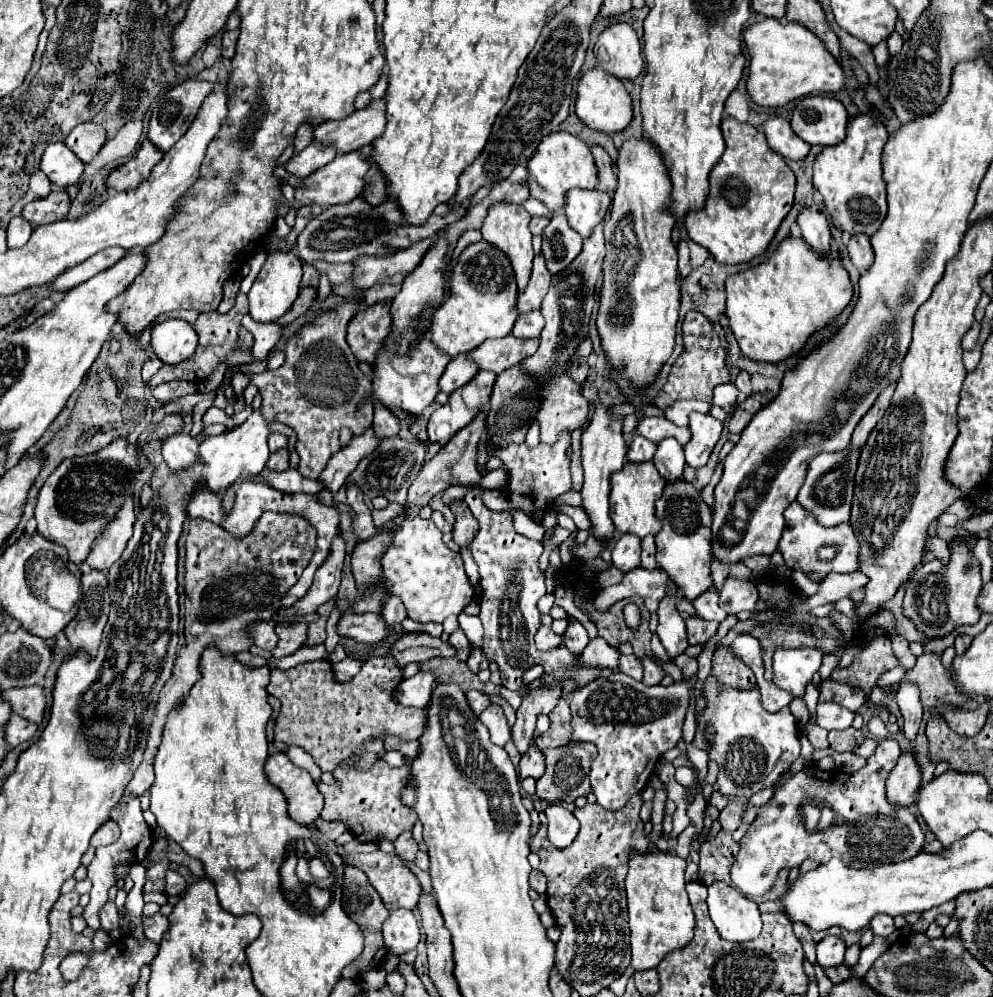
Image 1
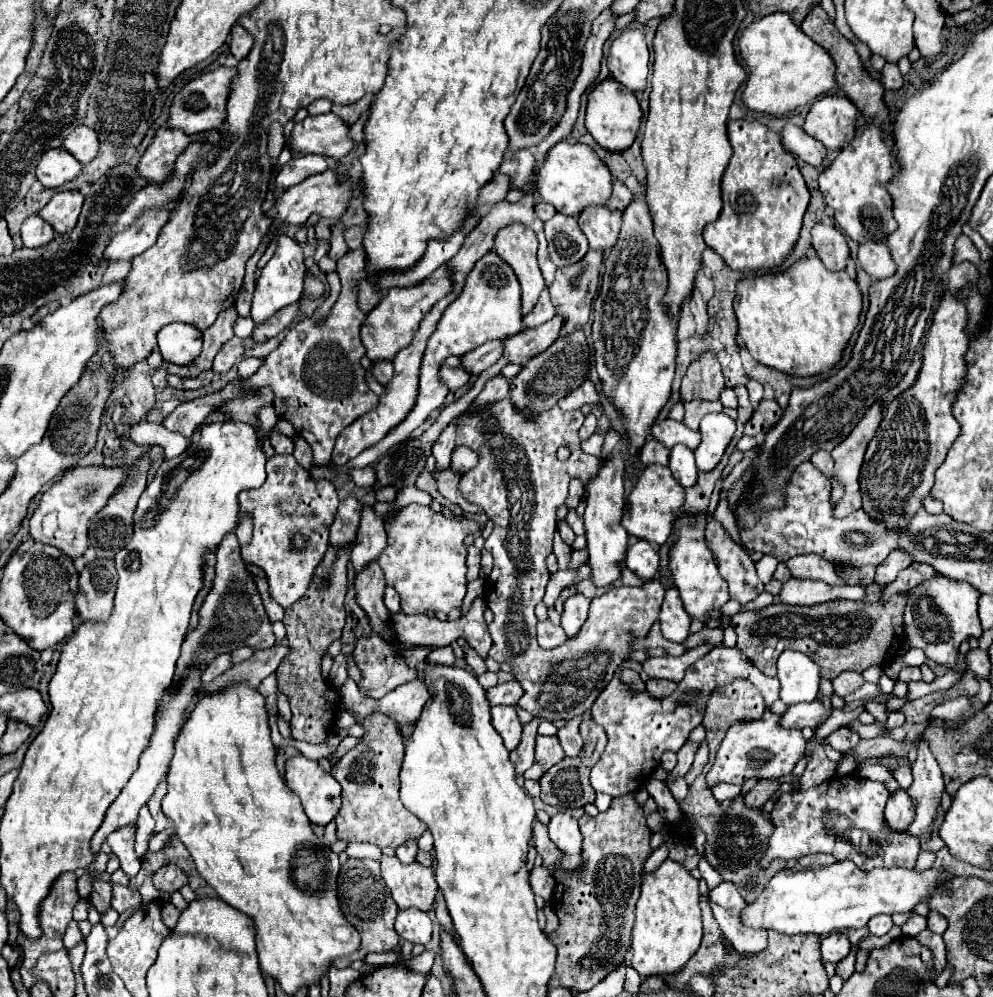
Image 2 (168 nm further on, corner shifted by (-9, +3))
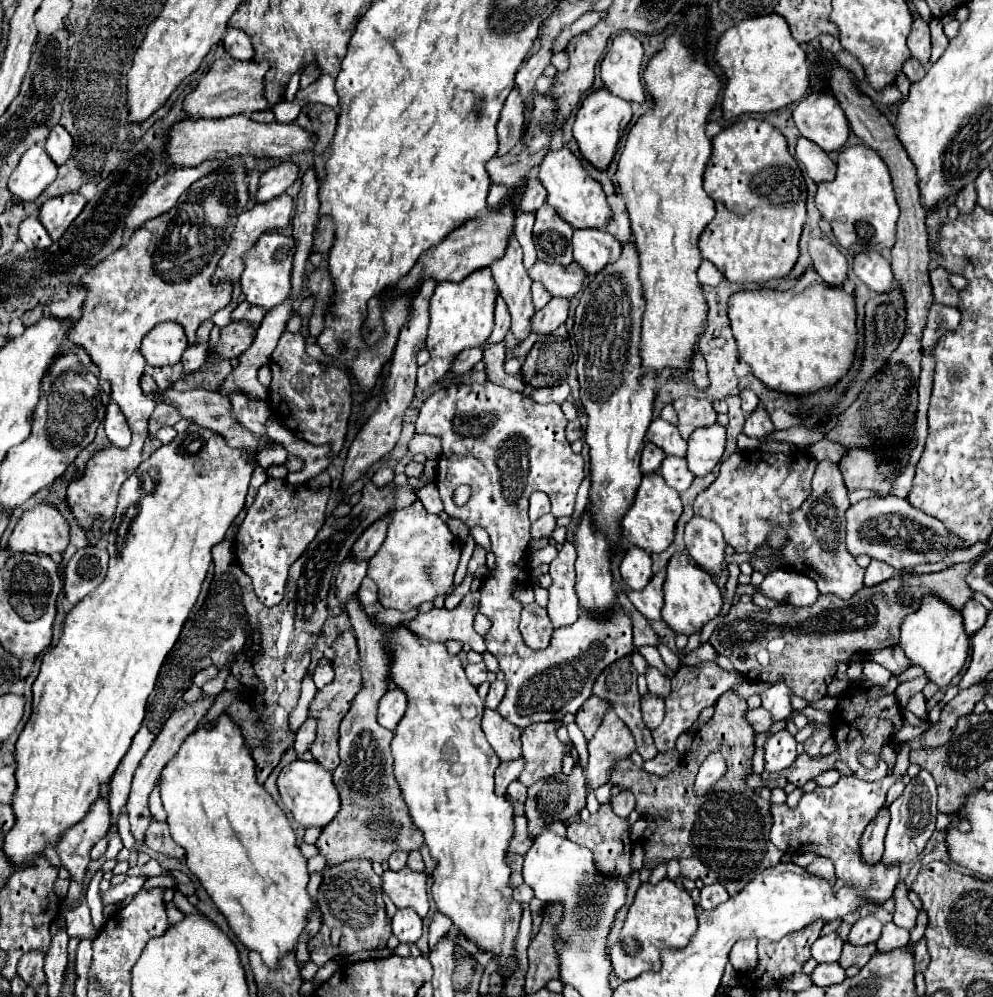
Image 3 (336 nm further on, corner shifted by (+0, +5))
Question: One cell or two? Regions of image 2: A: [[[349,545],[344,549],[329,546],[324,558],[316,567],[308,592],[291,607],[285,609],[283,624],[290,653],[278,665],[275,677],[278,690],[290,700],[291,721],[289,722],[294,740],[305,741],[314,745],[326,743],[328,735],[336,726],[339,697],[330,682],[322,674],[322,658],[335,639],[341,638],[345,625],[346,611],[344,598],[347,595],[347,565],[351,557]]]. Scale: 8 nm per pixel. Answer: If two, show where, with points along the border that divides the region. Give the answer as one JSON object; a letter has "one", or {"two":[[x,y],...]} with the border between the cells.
{"A":"one"}

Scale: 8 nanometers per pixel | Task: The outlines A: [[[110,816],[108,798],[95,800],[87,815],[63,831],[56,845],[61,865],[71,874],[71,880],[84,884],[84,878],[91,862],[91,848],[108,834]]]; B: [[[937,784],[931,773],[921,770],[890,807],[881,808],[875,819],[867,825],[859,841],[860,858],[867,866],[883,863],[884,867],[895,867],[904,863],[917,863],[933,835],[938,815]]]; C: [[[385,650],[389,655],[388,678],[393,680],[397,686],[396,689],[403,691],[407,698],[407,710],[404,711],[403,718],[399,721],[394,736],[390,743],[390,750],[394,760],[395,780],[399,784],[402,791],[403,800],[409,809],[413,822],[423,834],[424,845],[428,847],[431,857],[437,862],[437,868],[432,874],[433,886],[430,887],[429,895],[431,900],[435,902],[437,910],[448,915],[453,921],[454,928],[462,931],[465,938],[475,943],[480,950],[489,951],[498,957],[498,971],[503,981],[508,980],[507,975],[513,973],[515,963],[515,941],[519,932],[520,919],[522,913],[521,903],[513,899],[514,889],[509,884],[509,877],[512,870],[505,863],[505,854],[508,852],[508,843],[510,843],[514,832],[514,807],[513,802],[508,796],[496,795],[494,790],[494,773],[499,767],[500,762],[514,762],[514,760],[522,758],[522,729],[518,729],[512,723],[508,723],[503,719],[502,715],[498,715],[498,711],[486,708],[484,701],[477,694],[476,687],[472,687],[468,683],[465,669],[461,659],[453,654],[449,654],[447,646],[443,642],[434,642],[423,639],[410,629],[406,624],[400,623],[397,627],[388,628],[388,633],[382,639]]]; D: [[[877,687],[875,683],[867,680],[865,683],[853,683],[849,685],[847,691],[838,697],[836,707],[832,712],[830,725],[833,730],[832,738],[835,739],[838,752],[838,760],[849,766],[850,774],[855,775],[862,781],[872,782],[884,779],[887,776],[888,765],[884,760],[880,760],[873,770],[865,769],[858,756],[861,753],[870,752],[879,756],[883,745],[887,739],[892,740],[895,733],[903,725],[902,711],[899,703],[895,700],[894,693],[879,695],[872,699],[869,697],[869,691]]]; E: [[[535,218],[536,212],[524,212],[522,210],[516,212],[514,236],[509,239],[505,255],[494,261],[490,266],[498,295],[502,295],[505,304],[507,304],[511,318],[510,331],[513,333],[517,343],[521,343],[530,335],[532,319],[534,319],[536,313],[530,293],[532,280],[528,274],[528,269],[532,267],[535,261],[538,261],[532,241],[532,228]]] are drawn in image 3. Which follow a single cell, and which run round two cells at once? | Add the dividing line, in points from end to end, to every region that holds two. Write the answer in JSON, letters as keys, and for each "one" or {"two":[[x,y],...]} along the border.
{"A":"one","B":{"two":[[888,808],[889,819],[880,861]]},"C":{"two":[[486,708],[481,717],[481,730],[500,761]]},"D":"one","E":{"two":[[514,235],[522,250],[522,263],[527,270]]}}

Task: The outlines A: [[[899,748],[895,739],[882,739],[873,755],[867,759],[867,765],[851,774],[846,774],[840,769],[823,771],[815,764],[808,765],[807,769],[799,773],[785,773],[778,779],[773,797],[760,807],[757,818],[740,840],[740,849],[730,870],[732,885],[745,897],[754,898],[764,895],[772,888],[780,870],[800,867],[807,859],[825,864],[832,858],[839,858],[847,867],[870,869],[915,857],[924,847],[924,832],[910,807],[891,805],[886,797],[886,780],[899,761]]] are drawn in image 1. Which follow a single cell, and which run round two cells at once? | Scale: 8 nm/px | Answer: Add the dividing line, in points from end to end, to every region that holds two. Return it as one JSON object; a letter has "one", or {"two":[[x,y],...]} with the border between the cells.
{"A":"one"}

